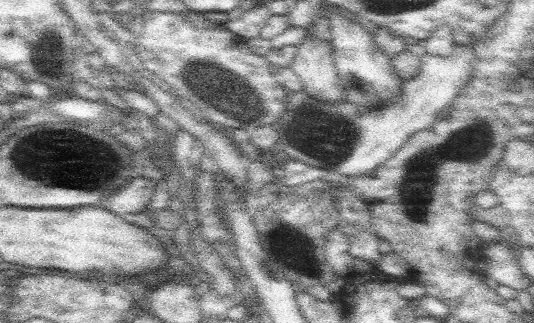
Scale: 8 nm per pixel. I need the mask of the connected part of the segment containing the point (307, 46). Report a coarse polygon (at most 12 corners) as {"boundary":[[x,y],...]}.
{"boundary":[[310,36],[292,69],[326,103],[347,100],[331,40]]}

